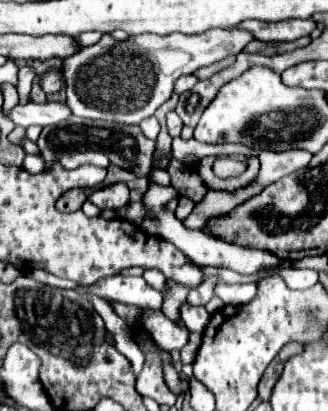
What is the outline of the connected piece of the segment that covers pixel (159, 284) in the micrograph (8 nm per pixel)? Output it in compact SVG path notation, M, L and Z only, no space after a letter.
M146 269L144 271L144 279L158 291L164 291L164 283L166 283L166 277L158 271L158 269Z

